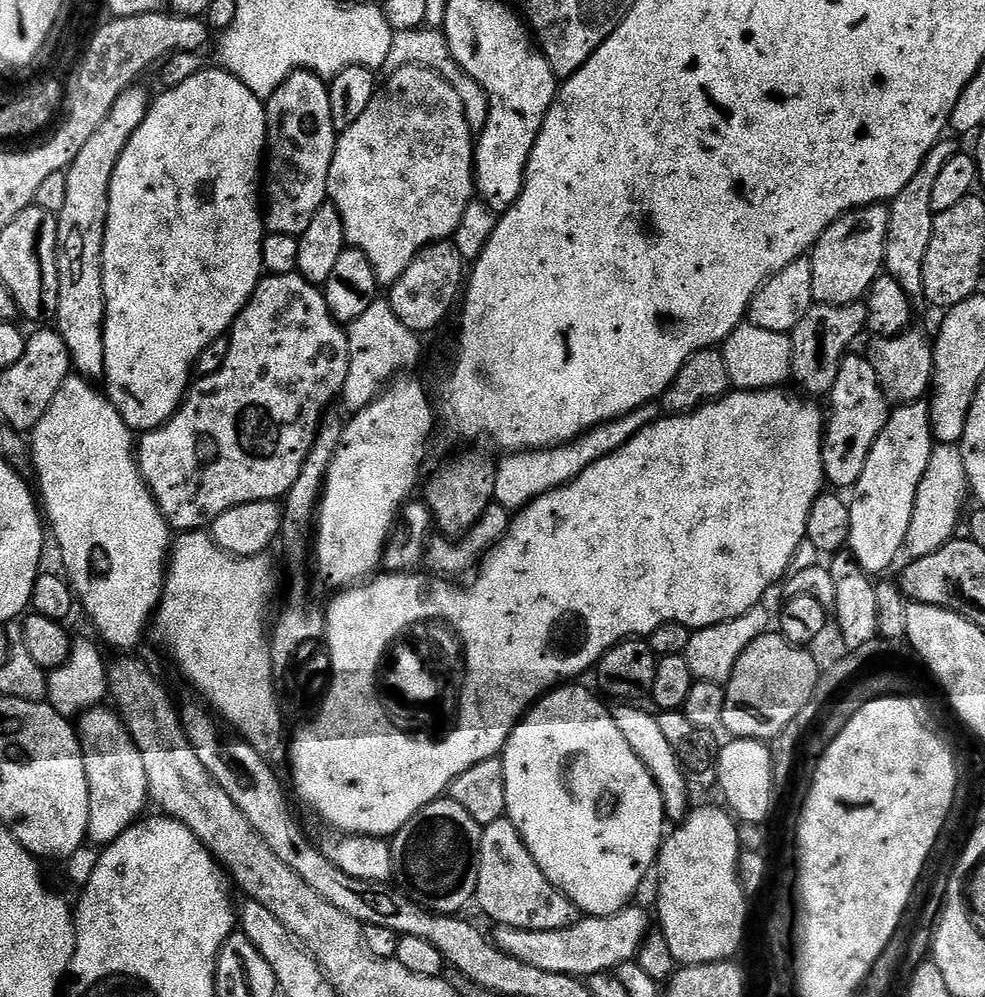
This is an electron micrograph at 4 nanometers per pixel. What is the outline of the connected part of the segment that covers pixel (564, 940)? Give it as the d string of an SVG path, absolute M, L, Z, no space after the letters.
M629 906L613 916L590 916L577 919L576 923L562 930L524 930L520 928L495 929L494 943L506 954L526 962L526 966L538 966L538 970L550 970L554 974L566 974L587 978L599 972L612 972L619 964L635 960L636 951L644 943L650 931L648 916L640 908Z

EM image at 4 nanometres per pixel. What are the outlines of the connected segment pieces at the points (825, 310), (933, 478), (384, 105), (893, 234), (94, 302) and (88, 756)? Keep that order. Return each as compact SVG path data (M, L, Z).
M857 302L854 304L817 304L813 303L812 309L804 315L802 318L802 322L798 322L798 326L794 329L792 329L790 335L792 338L792 374L791 374L791 379L793 381L796 380L796 384L801 393L805 397L808 398L824 398L827 397L828 393L831 392L832 387L834 386L834 382L838 378L838 370L840 369L840 364L841 362L844 361L844 357L849 355L850 349L848 348L851 346L852 343L855 342L856 339L859 338L860 335L865 335L866 329L868 326L868 310L867 307L863 303Z
M937 443L930 454L930 466L926 466L922 482L918 482L914 498L914 518L910 518L910 530L904 543L904 552L909 561L935 557L940 548L954 539L957 535L956 527L959 524L961 527L965 515L964 499L969 499L969 496L968 475L959 447Z
M411 64L391 73L387 78L389 80L385 84L383 81L379 85L370 106L366 106L366 110L362 110L359 118L336 137L336 149L328 175L328 200L336 207L342 218L345 241L351 247L358 249L370 262L370 266L374 266L374 274L381 285L391 286L400 279L421 248L455 237L465 210L474 200L474 130L466 122L466 112L462 106L462 98L458 98L458 90L454 90L454 86L450 86L450 82L446 82L441 76L434 74L434 70L419 68L417 64Z
M909 186L900 191L900 195L891 201L891 216L888 222L888 237L884 247L884 266L887 275L893 276L906 290L906 294L913 298L924 295L924 279L922 278L922 266L926 258L926 246L930 246L930 234L932 233L932 189L916 188Z
M133 86L121 94L112 107L110 123L90 134L90 142L78 150L76 160L66 172L66 206L56 216L56 265L58 266L58 310L54 317L54 327L59 332L66 350L70 350L73 369L89 382L96 382L104 375L104 291L102 290L102 246L104 245L104 227L108 217L108 195L112 171L124 141L131 136L137 124L144 119L150 96Z
M108 706L90 708L78 720L80 749L84 755L90 802L88 840L96 846L113 844L127 828L145 815L144 807L150 804L146 765L142 763L142 754L138 754L138 746L134 746L124 721L111 707L106 707Z

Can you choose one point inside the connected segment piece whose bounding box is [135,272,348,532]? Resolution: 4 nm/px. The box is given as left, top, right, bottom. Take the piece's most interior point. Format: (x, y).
(243, 434)

